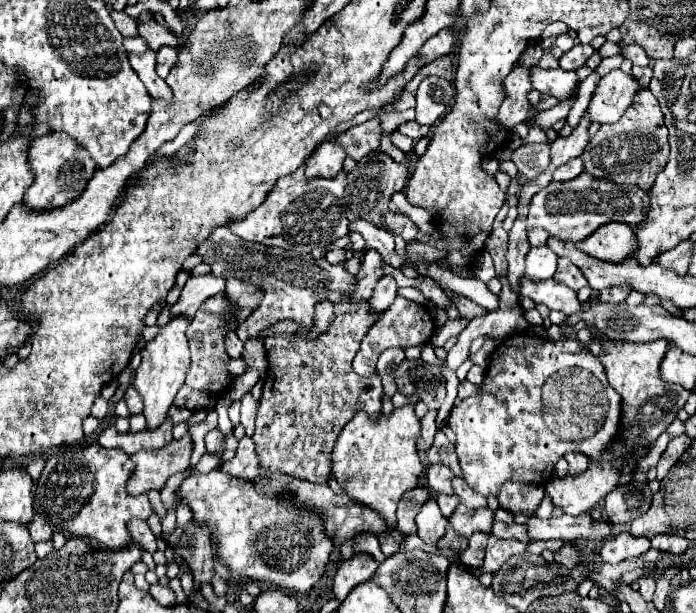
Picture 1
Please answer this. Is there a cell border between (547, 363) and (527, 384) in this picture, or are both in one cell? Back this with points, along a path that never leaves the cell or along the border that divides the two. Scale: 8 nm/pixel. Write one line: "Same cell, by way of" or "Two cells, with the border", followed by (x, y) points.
Same cell, by way of (538, 373)

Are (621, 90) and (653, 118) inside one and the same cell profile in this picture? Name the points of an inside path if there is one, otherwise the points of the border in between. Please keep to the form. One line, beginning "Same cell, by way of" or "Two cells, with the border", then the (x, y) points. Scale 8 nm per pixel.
Two cells, with the border (602, 126), (615, 124), (617, 121), (620, 121), (623, 113), (632, 105), (634, 94), (642, 88)

